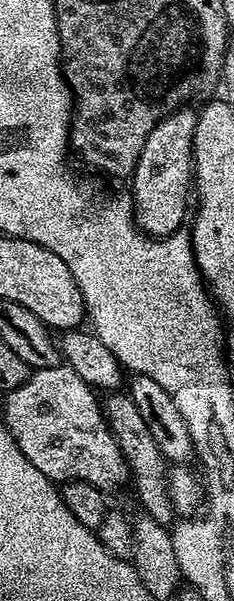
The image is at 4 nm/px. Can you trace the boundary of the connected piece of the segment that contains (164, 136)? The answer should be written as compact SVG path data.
M191 106L172 111L146 137L142 153L130 176L132 191L132 210L136 217L136 226L146 235L163 237L172 235L185 226L184 214L188 211L188 191L194 187L194 164L192 146L196 132L197 112Z

